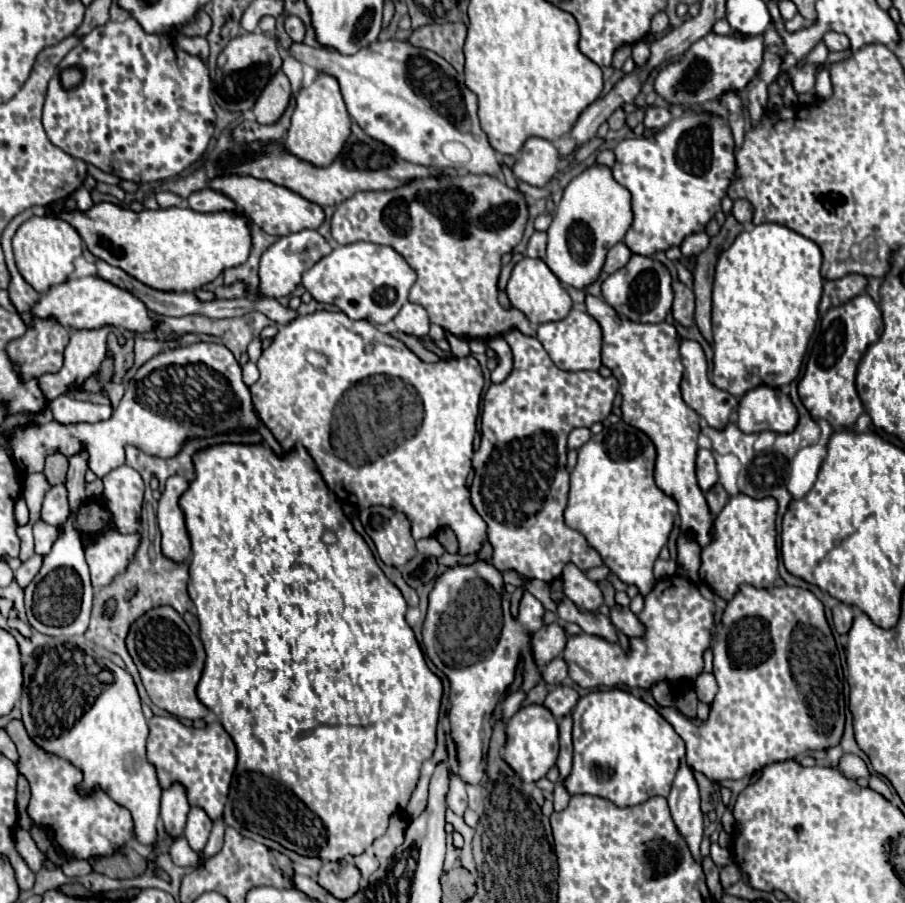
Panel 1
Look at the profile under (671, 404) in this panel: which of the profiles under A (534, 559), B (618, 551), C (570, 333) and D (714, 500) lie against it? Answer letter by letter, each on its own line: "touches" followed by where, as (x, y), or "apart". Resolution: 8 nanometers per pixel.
A: touches (617, 380)
B: touches (654, 464)
C: touches (601, 332)
D: touches (707, 505)

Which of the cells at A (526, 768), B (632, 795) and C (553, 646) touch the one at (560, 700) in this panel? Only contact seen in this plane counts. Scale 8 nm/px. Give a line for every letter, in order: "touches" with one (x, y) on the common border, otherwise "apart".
A: touches (550, 712)
B: touches (575, 705)
C: apart

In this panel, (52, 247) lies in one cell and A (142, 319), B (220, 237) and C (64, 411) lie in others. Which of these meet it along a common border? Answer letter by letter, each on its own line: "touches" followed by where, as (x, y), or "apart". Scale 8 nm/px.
A: touches (56, 285)
B: touches (72, 227)
C: apart

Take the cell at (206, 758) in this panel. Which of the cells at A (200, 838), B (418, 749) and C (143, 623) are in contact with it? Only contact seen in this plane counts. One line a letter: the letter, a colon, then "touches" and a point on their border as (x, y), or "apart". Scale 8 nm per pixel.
A: touches (203, 810)
B: touches (236, 760)
C: touches (179, 718)

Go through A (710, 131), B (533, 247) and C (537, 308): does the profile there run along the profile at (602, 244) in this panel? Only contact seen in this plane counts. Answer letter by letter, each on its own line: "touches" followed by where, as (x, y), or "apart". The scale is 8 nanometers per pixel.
A: touches (631, 200)
B: touches (546, 245)
C: touches (553, 273)

